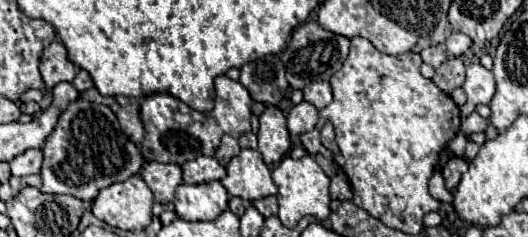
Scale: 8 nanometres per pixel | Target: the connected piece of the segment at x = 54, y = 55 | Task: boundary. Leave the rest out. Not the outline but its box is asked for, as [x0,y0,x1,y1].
[40,40,78,88]

